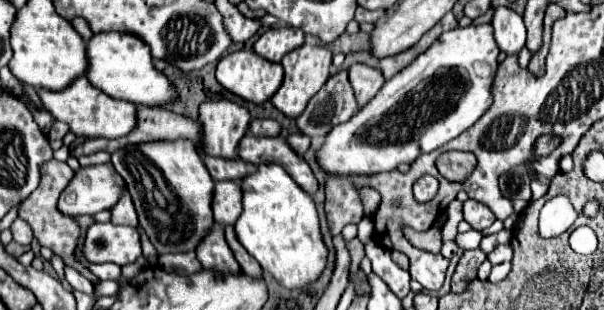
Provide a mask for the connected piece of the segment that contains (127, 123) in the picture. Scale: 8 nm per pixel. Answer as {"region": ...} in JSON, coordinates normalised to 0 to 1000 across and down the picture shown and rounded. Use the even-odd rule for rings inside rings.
{"region":[[[142,245],[126,252],[116,277],[109,277],[106,290],[86,297],[76,284],[63,290],[63,310],[73,335],[73,348],[99,394],[116,400],[116,419],[126,439],[146,439],[146,445],[199,445],[209,439],[219,413],[222,413],[222,387],[225,387],[225,342],[219,329],[209,323],[192,323],[182,316],[179,303],[172,303],[169,290],[156,284]]]}

